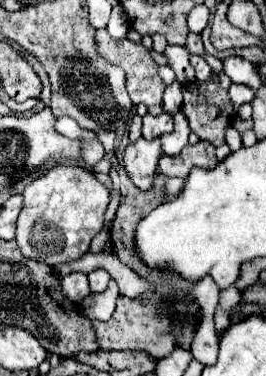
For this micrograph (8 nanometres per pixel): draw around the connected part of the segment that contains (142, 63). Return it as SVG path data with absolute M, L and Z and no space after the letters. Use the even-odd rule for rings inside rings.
M99 29L97 35L95 35L95 41L97 41L97 53L111 65L117 65L125 71L127 75L127 93L131 97L131 101L135 105L139 103L145 103L149 113L151 115L161 115L163 113L163 107L161 107L161 99L163 99L163 91L165 91L165 85L157 73L157 63L153 61L149 49L145 49L141 43L133 43L129 39L111 39L109 33L105 29Z

